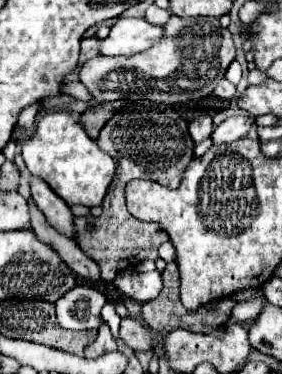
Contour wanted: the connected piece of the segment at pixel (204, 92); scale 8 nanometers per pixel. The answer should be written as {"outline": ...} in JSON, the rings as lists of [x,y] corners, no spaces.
{"outline":[[[169,17],[169,23],[193,23],[183,33],[163,37],[151,49],[129,57],[93,57],[81,69],[81,83],[91,91],[97,103],[141,97],[157,103],[177,105],[201,99],[213,93],[215,85],[225,77],[227,67],[235,61],[235,43],[229,29],[221,27],[217,17]]]}

